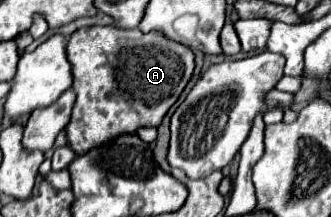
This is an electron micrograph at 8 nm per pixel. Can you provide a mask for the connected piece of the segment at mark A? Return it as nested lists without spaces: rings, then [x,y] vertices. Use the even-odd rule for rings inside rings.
[[[91,25],[77,29],[67,43],[67,59],[71,63],[73,91],[77,95],[71,123],[67,125],[69,145],[77,155],[101,145],[121,133],[135,133],[141,125],[157,127],[169,107],[179,99],[187,81],[193,75],[193,53],[185,45],[165,39],[157,31],[143,33],[139,29],[119,29],[113,25]]]

